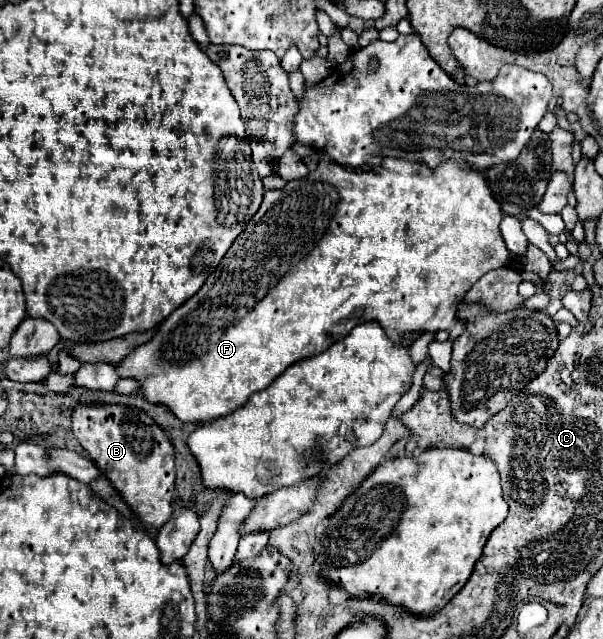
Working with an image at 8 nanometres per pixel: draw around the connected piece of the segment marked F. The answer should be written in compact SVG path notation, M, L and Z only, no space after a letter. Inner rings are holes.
M321 156L319 166L309 172L301 180L287 182L279 190L267 190L261 202L261 208L257 214L249 220L249 226L239 234L239 238L233 242L233 246L223 256L221 264L209 274L201 290L191 296L183 306L179 306L159 328L159 334L155 334L147 344L139 346L135 352L131 352L119 366L119 376L133 376L141 382L141 394L153 402L153 404L165 404L179 420L183 422L201 422L225 416L239 406L243 406L255 392L265 390L279 374L283 374L285 368L291 364L311 358L327 350L335 340L345 338L357 324L377 320L387 336L393 342L401 340L401 334L405 332L437 332L445 330L449 332L451 340L461 336L465 330L465 320L459 320L455 316L457 302L465 296L469 286L473 286L483 274L497 270L501 266L509 264L511 252L505 246L505 240L501 236L499 224L503 220L501 204L495 200L493 192L489 190L485 172L473 170L467 162L459 160L447 160L439 166L431 168L425 162L411 162L405 158L385 158L381 166L357 172L351 168L343 168L341 164L333 162L329 156Z

